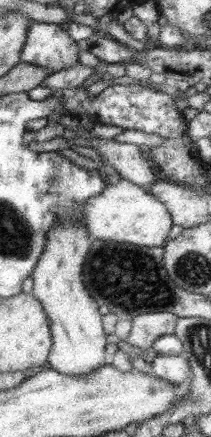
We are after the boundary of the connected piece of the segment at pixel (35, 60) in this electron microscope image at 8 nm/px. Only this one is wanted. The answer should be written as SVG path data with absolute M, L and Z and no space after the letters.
M32 22L27 43L23 47L22 61L60 71L78 64L80 51L76 42L60 25Z

